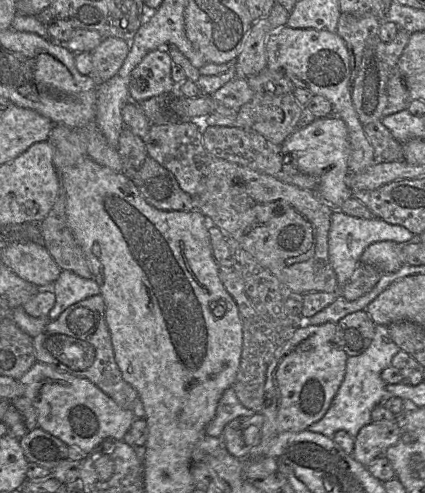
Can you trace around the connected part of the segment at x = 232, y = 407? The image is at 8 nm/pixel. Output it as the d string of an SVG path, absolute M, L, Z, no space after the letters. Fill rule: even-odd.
M227 388L216 408L215 416L207 425L205 433L211 437L221 437L224 427L237 417L250 417L255 412L244 407L236 396L234 388Z

